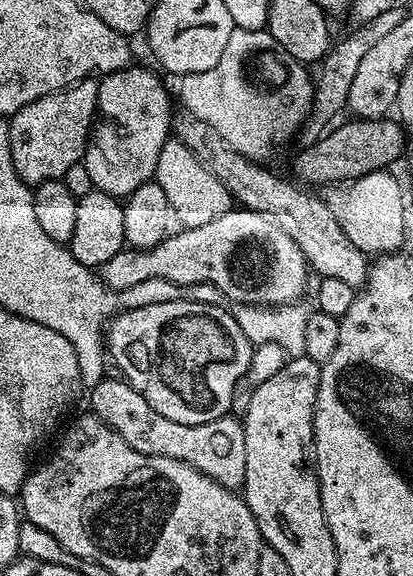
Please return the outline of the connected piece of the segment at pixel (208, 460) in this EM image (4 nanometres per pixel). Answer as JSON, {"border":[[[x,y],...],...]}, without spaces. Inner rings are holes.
{"border":[[[103,377],[91,391],[90,410],[103,423],[107,423],[118,435],[125,437],[133,449],[146,455],[164,455],[180,459],[189,464],[193,469],[205,473],[222,487],[238,492],[245,481],[245,433],[242,422],[234,419],[234,414],[222,415],[201,425],[181,425],[177,421],[169,421],[169,417],[161,417],[145,397],[137,393],[131,384],[122,378],[107,379]]]}

